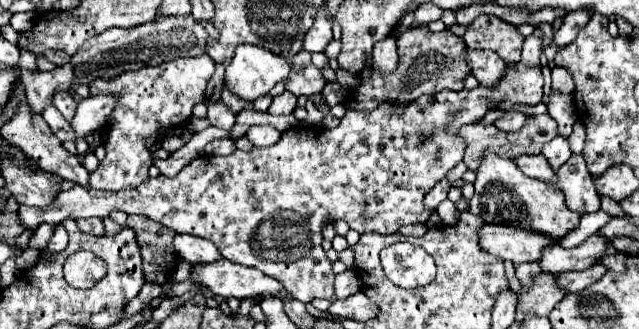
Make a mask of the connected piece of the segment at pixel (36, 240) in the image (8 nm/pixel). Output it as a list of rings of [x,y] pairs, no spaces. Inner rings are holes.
[[[42,224],[40,228],[36,228],[36,230],[34,230],[34,234],[32,234],[32,238],[30,238],[28,246],[30,246],[30,248],[34,248],[34,250],[44,250],[44,248],[48,246],[48,242],[50,242],[52,234],[54,234],[52,224]]]

